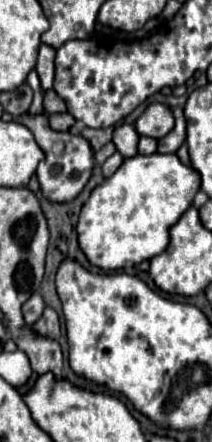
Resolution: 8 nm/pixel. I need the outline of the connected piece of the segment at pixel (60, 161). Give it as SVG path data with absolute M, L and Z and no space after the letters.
M22 115L20 121L30 127L30 131L34 131L36 143L40 145L40 149L44 151L44 159L40 161L36 175L38 175L38 183L40 183L40 191L46 199L50 199L52 203L70 203L72 199L78 197L78 193L84 189L84 185L88 183L92 169L94 169L94 153L90 143L82 137L82 135L70 135L70 133L58 133L58 131L50 131L50 127L46 127L46 115Z

